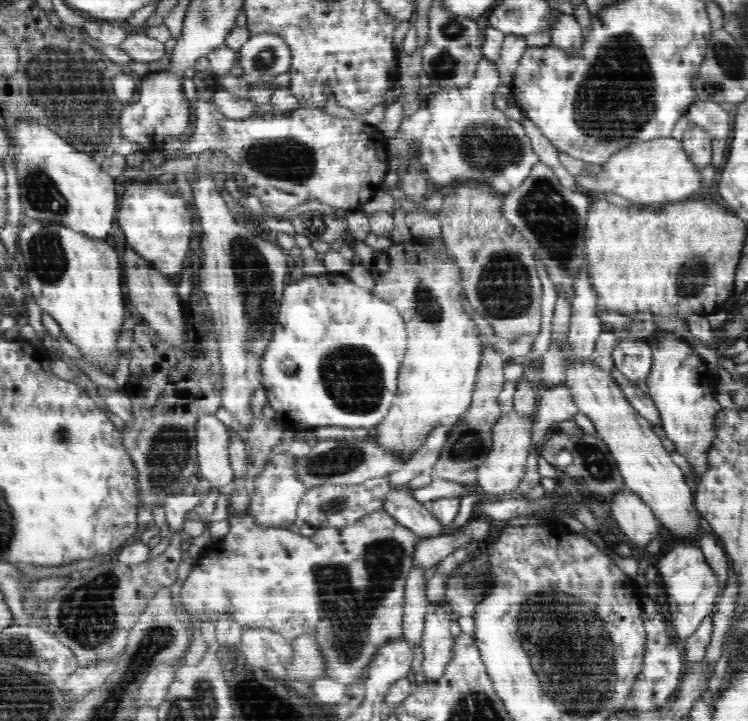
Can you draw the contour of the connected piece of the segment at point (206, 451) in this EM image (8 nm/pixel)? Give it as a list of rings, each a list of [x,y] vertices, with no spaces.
[[[215,414],[202,415],[195,426],[195,452],[199,475],[210,481],[212,488],[226,488],[235,474],[232,471],[228,427]]]

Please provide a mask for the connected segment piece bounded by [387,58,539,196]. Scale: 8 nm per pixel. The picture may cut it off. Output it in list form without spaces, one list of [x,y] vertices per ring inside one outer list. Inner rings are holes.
[[[483,58],[466,87],[435,91],[414,115],[402,120],[395,137],[387,140],[389,158],[393,155],[400,156],[402,166],[412,164],[415,160],[415,164],[426,172],[430,184],[445,192],[466,185],[481,187],[482,190],[502,196],[517,189],[529,177],[539,160],[524,132],[522,122],[518,122],[518,118],[510,118],[506,110],[498,110],[498,106],[494,106],[494,94],[501,84],[496,63]]]

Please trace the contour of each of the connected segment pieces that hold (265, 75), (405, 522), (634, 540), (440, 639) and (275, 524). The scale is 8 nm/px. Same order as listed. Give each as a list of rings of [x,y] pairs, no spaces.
[[[263,33],[250,37],[239,52],[239,64],[244,70],[241,77],[250,87],[266,84],[268,80],[274,80],[278,74],[290,70],[291,56],[292,51],[288,49],[288,45],[278,35]]]
[[[391,488],[383,496],[383,508],[399,525],[408,528],[417,536],[429,539],[442,534],[443,525],[425,510],[423,503],[418,502],[409,489]]]
[[[627,487],[612,494],[607,503],[613,520],[630,544],[646,547],[660,533],[655,515]]]
[[[427,604],[421,640],[424,653],[422,670],[427,684],[440,680],[452,658],[454,636],[450,633],[450,624],[450,612],[444,604]]]
[[[288,452],[272,456],[265,472],[254,482],[254,496],[250,501],[250,517],[263,528],[285,528],[288,524],[298,523],[297,508],[306,495],[307,487],[294,474],[296,458]]]

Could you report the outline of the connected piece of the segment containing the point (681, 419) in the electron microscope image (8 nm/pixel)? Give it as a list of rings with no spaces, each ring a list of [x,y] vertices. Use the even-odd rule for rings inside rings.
[[[663,334],[651,349],[653,362],[645,382],[667,436],[665,443],[686,459],[697,479],[704,477],[711,469],[709,451],[714,446],[716,420],[723,409],[712,396],[708,396],[710,384],[700,382],[705,363],[679,334]]]

